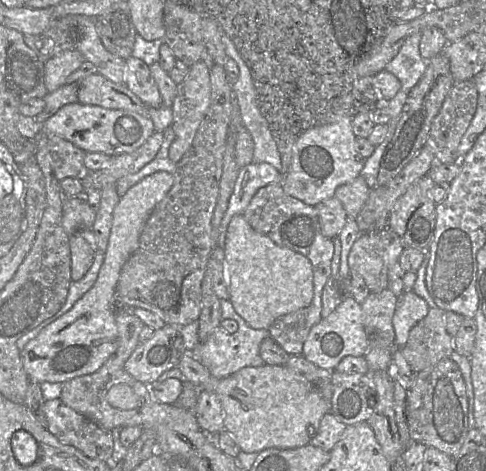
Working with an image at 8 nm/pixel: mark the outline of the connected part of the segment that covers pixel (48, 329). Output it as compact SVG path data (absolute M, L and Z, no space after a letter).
M157 171L141 179L120 197L113 211L108 244L95 283L69 311L44 327L20 351L29 380L37 383L64 383L75 377L92 374L117 350L116 287L120 272L137 250L147 219L173 183L171 173Z

